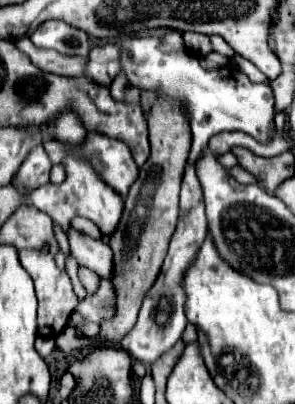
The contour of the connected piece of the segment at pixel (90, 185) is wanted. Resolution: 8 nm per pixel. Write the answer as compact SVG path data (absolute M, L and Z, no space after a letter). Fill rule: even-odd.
M67 156L65 158L65 170L67 170L67 180L59 186L41 186L37 190L33 190L29 196L25 196L27 204L37 206L41 212L49 214L53 222L57 222L57 226L61 226L61 230L67 234L67 230L71 228L71 220L75 216L83 216L93 220L101 234L109 236L113 234L113 226L117 226L117 222L121 220L121 210L123 210L123 198L113 192L113 188L105 186L105 182L97 176L97 172L93 170L93 166L85 160L79 160L75 156Z

